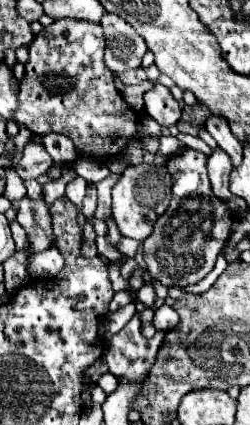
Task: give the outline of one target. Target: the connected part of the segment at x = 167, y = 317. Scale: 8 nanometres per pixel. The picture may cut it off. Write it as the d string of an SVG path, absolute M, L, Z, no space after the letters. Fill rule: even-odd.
M161 306L155 310L155 320L153 320L157 330L173 330L179 324L179 314L171 306Z

